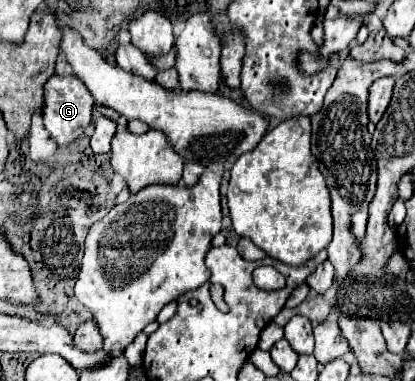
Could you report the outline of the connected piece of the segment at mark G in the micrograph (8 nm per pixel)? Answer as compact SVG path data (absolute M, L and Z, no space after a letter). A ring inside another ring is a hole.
M57 74L51 76L45 84L45 100L43 100L43 120L51 138L59 146L69 146L71 142L81 138L91 122L93 104L95 102L91 92L77 76L57 76Z

